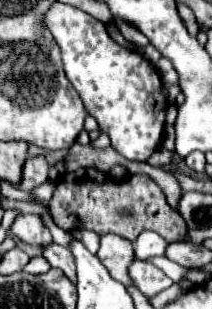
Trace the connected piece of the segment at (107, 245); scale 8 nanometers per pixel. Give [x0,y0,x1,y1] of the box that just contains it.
[96,234,134,286]

